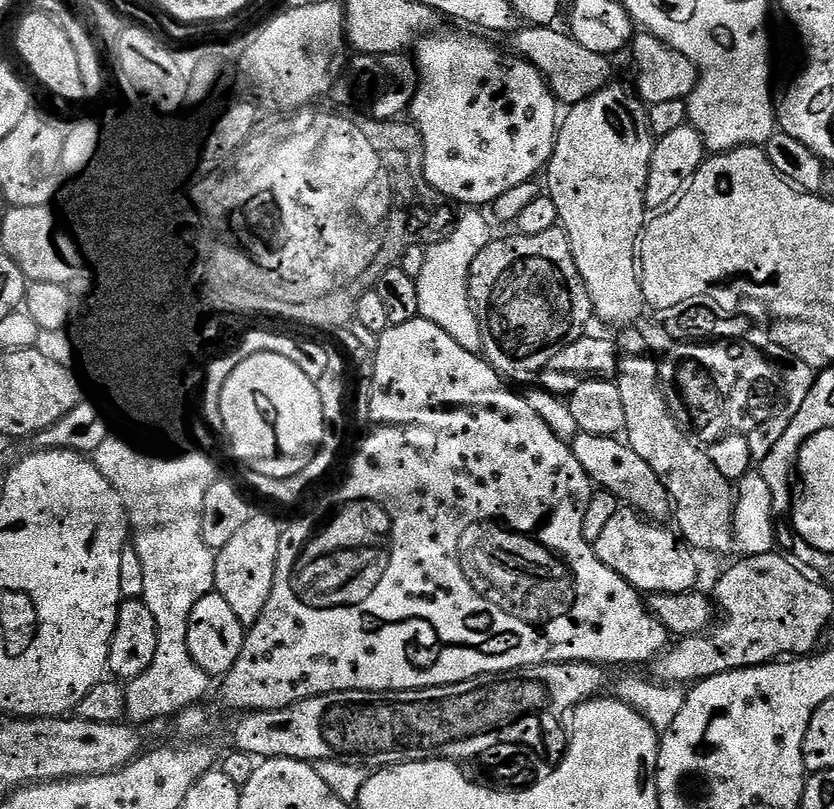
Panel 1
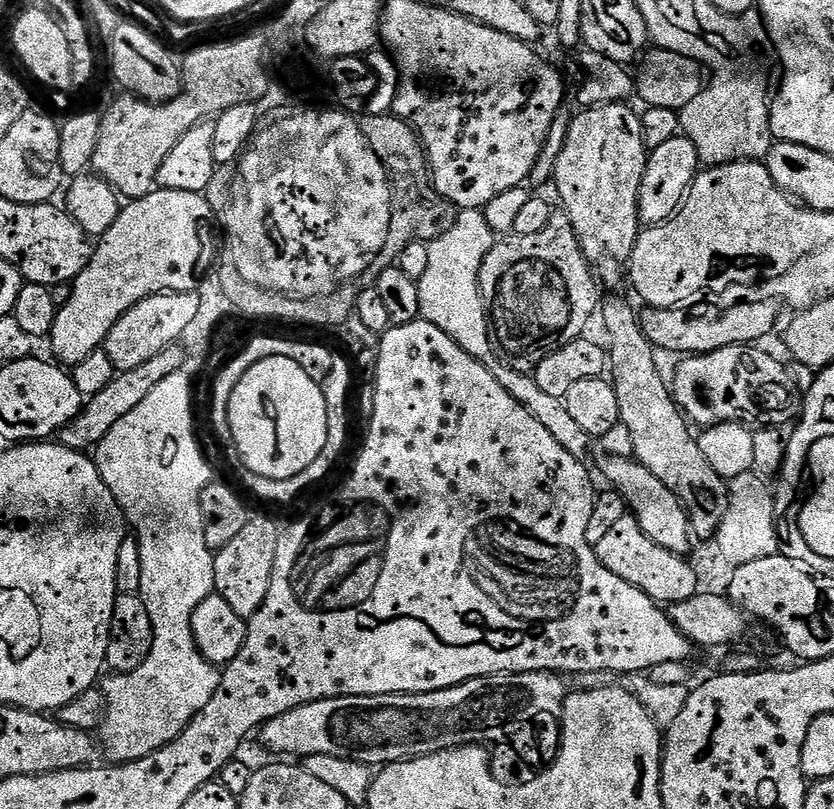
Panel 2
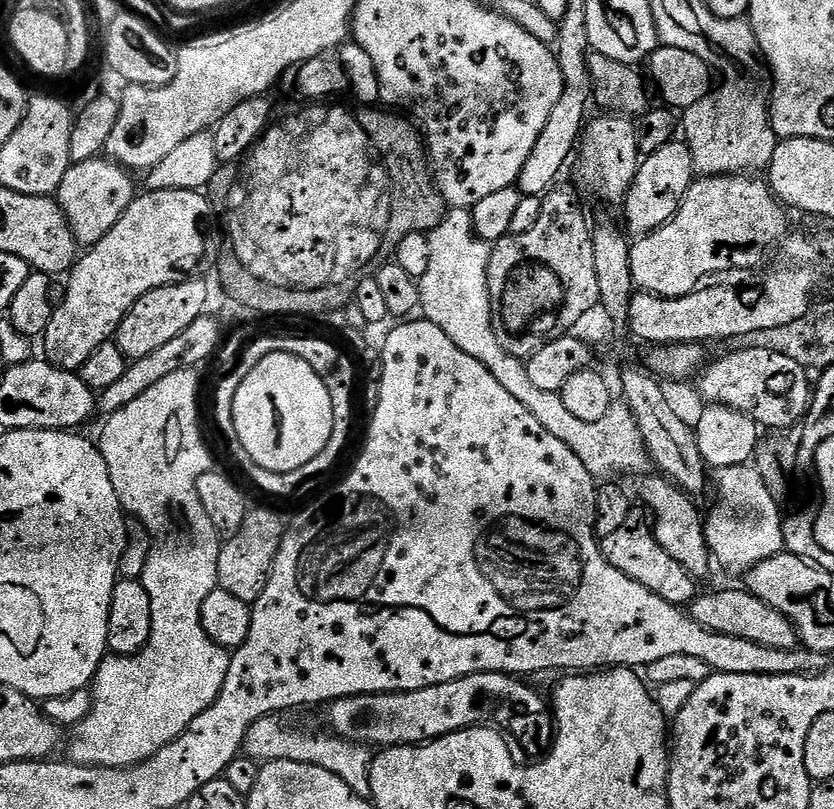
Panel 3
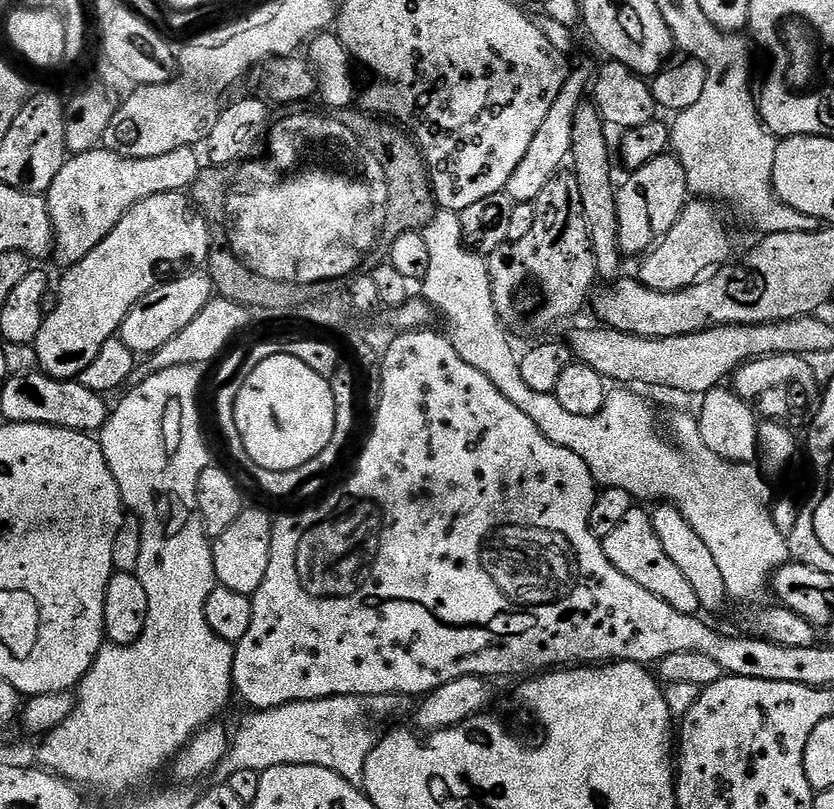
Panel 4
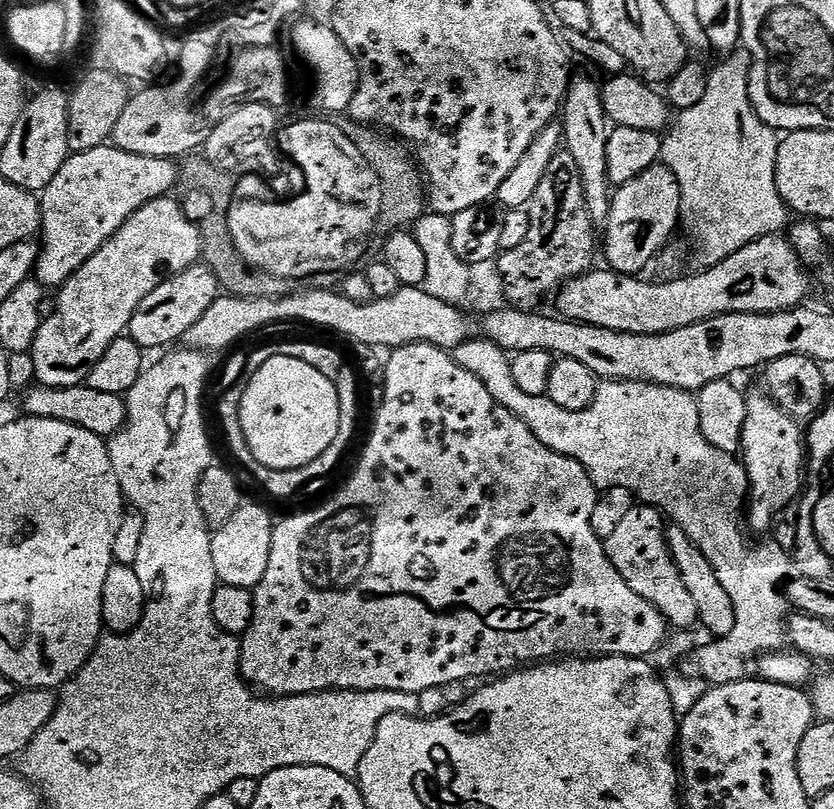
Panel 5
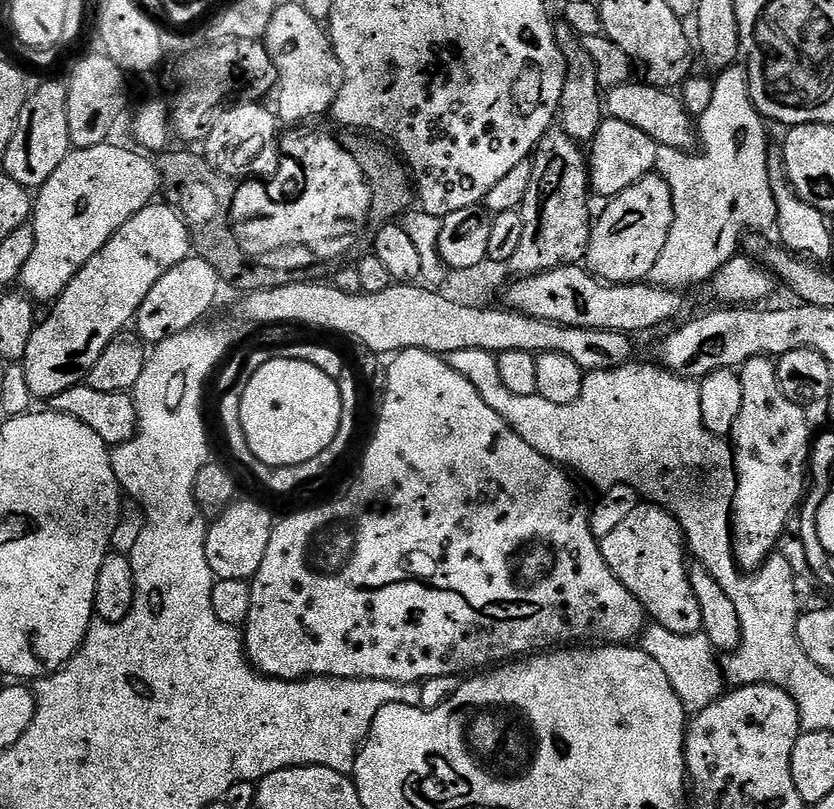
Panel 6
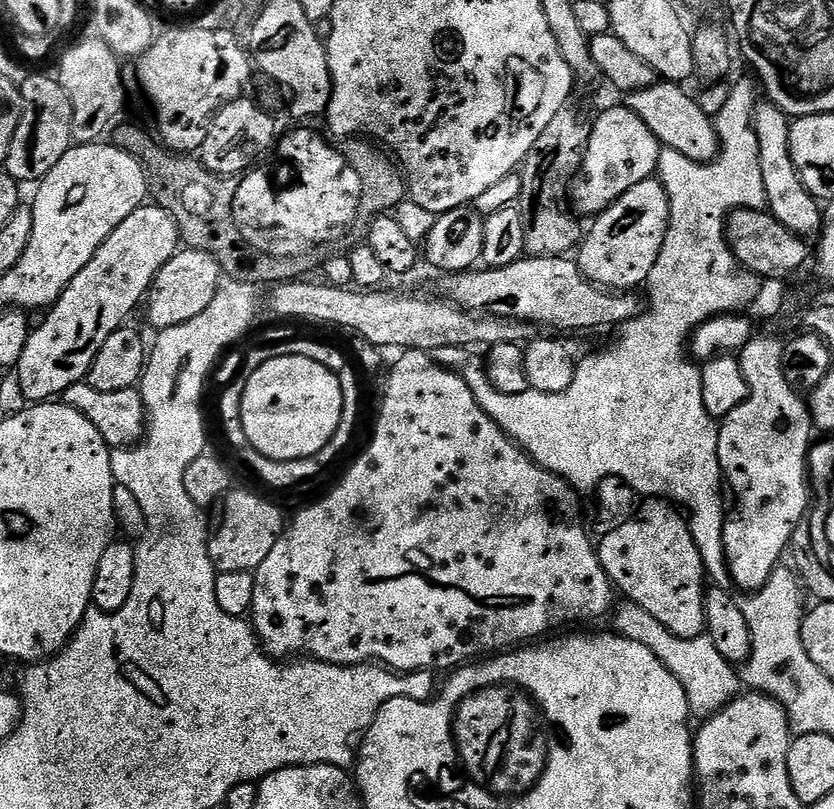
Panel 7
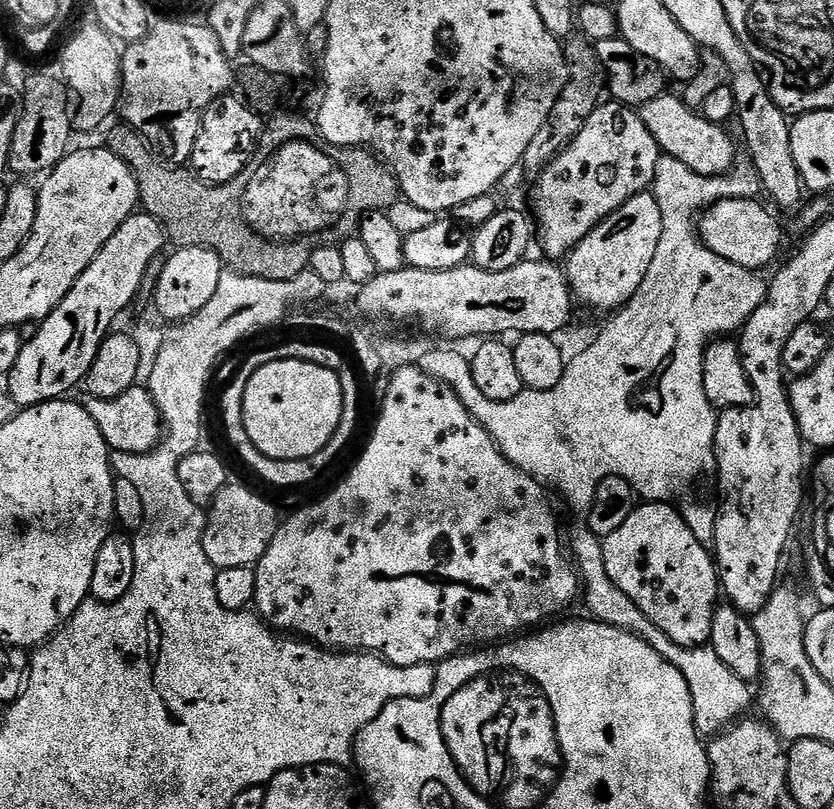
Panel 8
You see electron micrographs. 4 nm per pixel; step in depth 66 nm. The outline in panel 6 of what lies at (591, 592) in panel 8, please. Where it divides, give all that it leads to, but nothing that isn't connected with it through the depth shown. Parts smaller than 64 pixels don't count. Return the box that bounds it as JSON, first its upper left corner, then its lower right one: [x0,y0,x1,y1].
[638,622,726,714]

